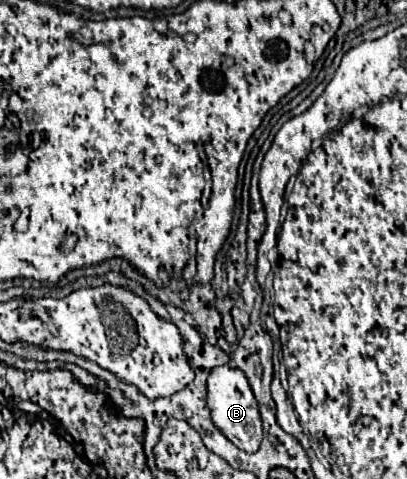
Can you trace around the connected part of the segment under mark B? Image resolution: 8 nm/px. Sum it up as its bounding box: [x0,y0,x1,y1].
[207,366,263,452]

